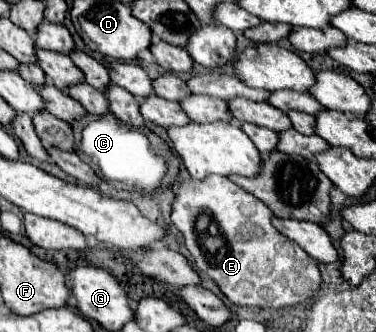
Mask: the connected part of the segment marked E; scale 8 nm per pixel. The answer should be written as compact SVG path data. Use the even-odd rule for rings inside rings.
M222 176L182 182L172 204L172 222L182 232L196 268L210 276L234 306L296 306L310 300L322 284L318 262L304 248L280 234L272 218L274 212L262 200L246 194L230 178ZM200 216L208 216L210 222L206 228Z

